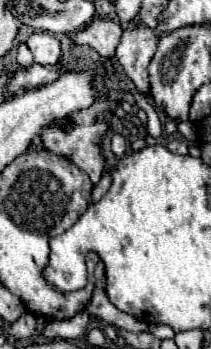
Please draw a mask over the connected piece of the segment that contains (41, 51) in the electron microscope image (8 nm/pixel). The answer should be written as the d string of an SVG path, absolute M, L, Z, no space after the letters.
M48 32L32 34L26 40L26 46L30 48L36 64L54 66L60 60L60 42L52 34L48 34Z

